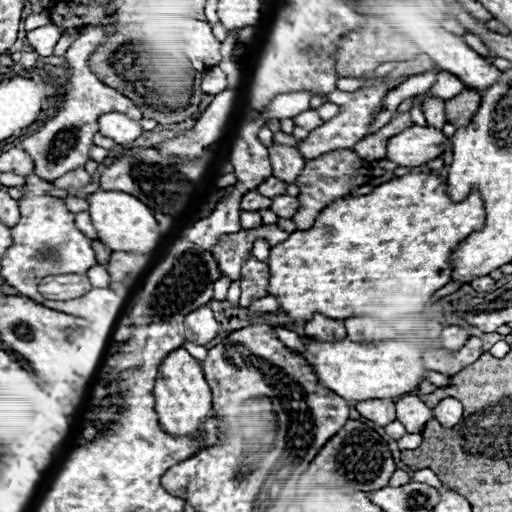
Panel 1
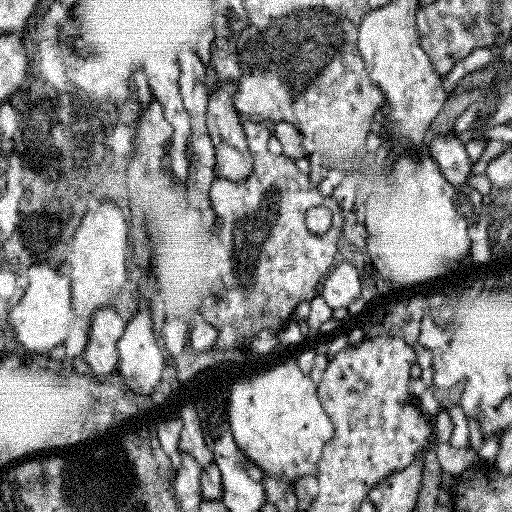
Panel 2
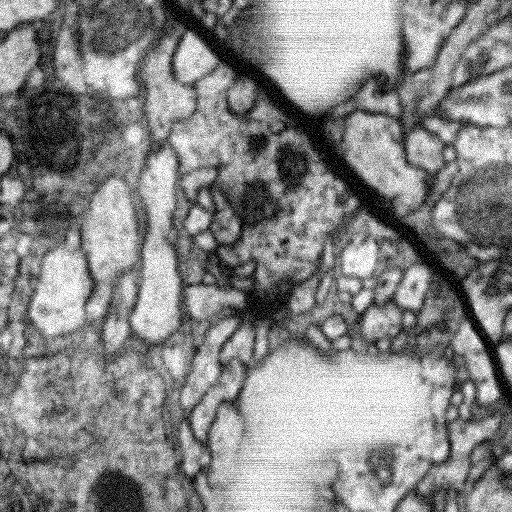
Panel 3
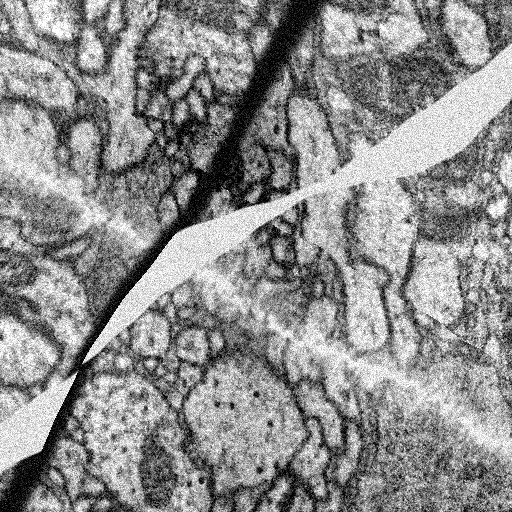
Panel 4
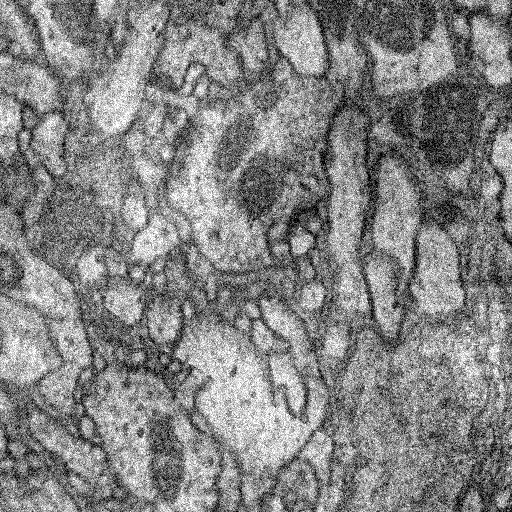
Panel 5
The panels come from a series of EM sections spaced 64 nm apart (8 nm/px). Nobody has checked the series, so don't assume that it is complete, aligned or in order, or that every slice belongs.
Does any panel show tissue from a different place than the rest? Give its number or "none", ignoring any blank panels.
1

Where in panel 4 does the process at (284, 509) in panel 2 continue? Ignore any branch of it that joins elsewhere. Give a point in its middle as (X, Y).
(246, 500)

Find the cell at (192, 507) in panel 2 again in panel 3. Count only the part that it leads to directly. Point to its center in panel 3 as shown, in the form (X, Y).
(211, 497)

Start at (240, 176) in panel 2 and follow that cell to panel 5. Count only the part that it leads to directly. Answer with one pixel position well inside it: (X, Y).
(250, 43)

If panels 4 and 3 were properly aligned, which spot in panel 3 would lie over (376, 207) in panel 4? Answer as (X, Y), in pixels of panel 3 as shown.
(116, 209)

